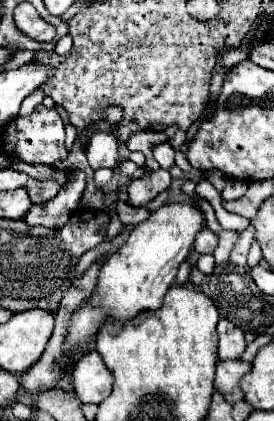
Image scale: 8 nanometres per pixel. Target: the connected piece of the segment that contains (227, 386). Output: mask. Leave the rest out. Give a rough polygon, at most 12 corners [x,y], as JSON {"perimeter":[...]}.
{"perimeter":[[220,361],[216,389],[234,405],[244,399],[246,361]]}

